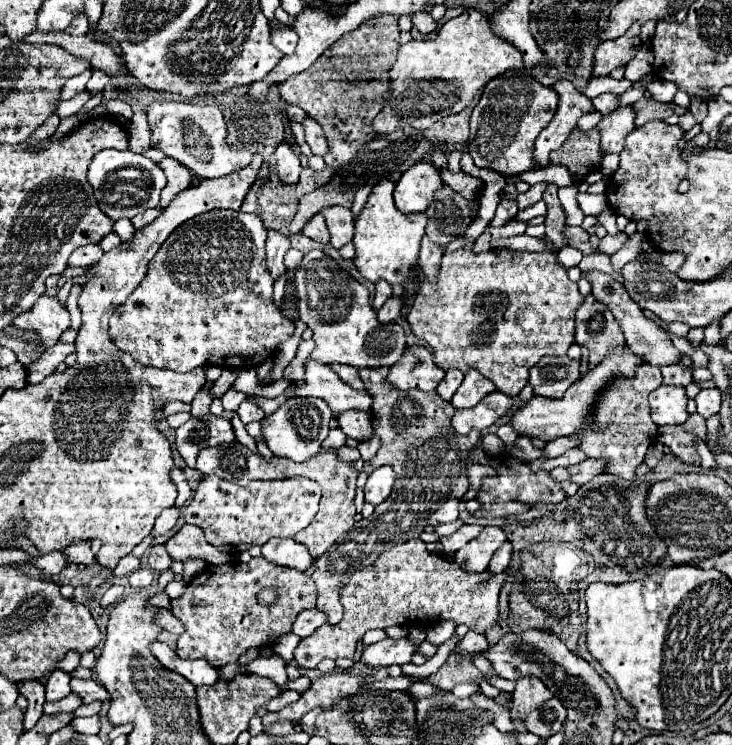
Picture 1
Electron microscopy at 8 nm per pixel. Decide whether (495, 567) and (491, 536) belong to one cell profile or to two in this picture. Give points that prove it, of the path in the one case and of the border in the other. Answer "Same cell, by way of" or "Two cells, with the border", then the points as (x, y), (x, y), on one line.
Two cells, with the border (488, 568), (488, 565), (490, 564), (490, 561), (492, 560), (494, 553), (496, 553), (496, 551), (504, 543), (506, 543), (507, 540)

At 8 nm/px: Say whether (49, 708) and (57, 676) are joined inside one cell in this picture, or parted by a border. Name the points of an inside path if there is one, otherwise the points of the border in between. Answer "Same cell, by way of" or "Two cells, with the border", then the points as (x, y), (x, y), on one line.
Two cells, with the border (45, 702), (53, 703), (56, 701), (61, 701), (62, 699), (64, 699), (64, 697), (67, 697), (68, 695), (70, 695), (70, 693), (73, 692)

